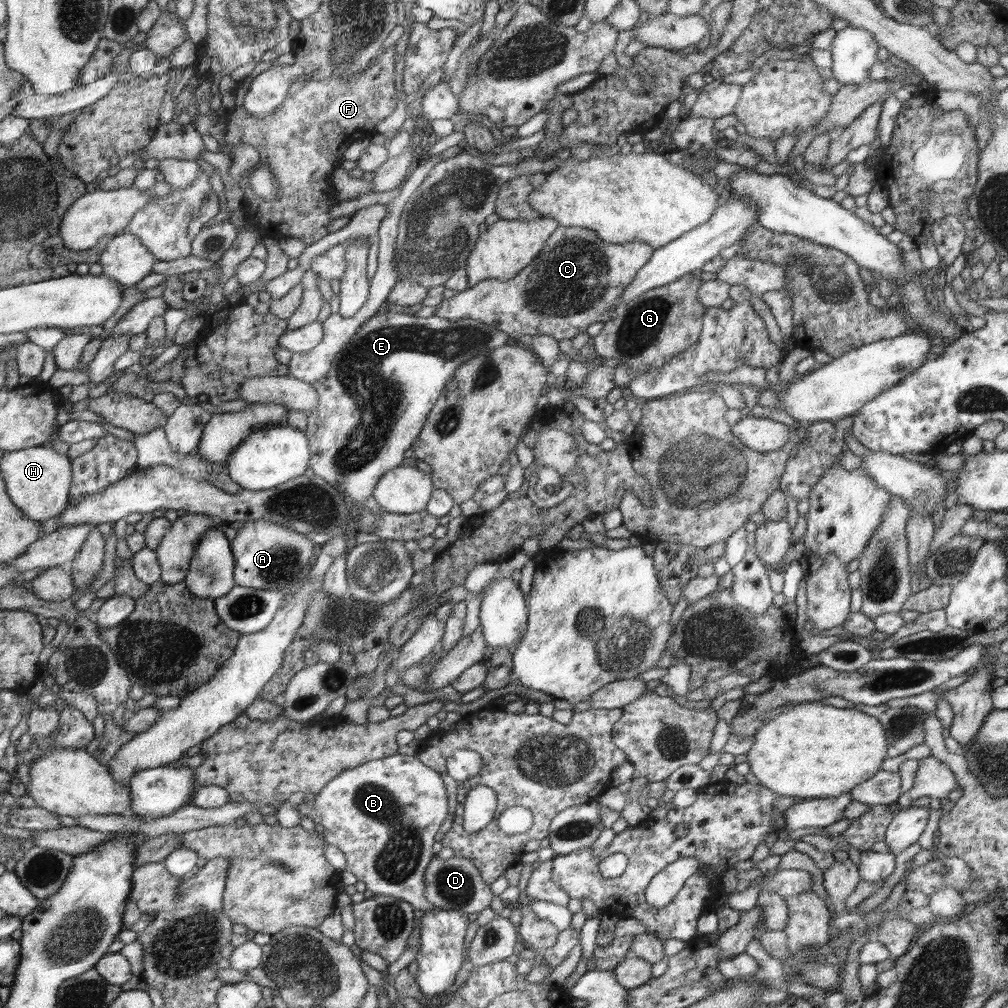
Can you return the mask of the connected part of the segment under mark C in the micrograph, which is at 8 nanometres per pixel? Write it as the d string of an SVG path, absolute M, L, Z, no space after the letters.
M560 227L547 241L546 247L528 264L518 276L511 280L484 280L469 286L466 290L444 299L435 310L441 319L472 319L495 327L512 339L522 336L547 335L556 341L574 339L576 334L586 333L586 328L594 322L606 322L612 319L612 308L628 286L636 280L638 273L655 255L655 249L646 242L628 244L608 244L591 229L579 227Z

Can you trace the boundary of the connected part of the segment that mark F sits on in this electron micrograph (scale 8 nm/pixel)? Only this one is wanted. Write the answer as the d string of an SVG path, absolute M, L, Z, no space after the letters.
M394 46L387 47L380 56L376 56L376 64L372 68L366 68L362 72L356 72L352 76L331 75L324 80L298 79L290 86L286 99L279 106L279 110L265 117L255 117L243 107L243 100L248 88L248 77L237 82L234 89L235 105L231 112L224 116L226 135L224 142L220 142L220 150L229 152L232 146L238 144L250 144L260 152L260 163L268 164L276 175L281 192L276 201L264 201L256 194L246 194L246 202L241 209L241 216L253 220L258 225L261 236L265 239L279 241L284 237L300 239L306 245L327 236L327 225L330 222L328 212L336 205L337 199L330 193L328 174L336 166L336 158L342 156L348 144L370 138L374 134L376 122L388 118L398 104L398 90L394 86Z

